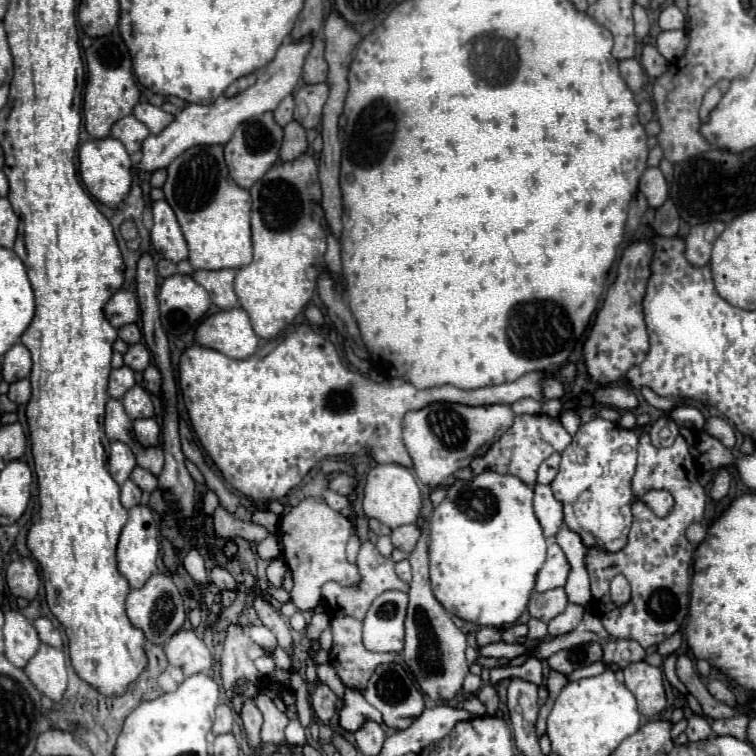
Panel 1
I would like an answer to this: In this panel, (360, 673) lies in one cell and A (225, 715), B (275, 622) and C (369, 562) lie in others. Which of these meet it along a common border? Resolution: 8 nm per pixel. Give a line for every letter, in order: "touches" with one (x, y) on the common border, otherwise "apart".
A: apart
B: apart
C: touches (348, 615)

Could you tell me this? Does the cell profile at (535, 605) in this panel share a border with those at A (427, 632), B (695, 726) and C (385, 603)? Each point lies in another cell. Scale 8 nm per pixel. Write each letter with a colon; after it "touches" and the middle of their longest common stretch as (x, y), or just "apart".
A: apart
B: apart
C: apart

